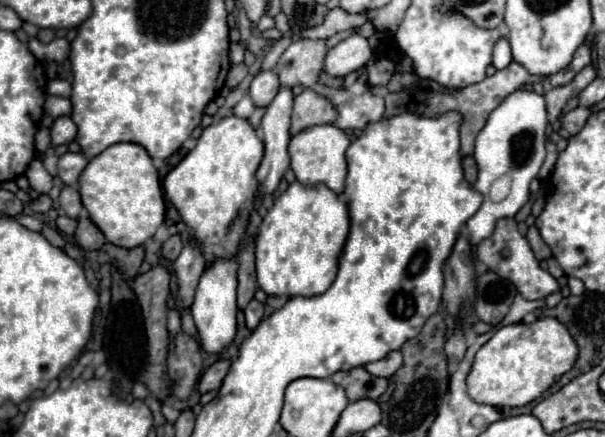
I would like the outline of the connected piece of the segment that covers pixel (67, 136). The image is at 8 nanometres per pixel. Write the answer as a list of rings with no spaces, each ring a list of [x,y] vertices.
[[[61,116],[53,122],[51,126],[51,142],[53,146],[61,146],[61,144],[69,144],[73,142],[77,134],[77,126],[73,124],[73,120],[69,116]]]

